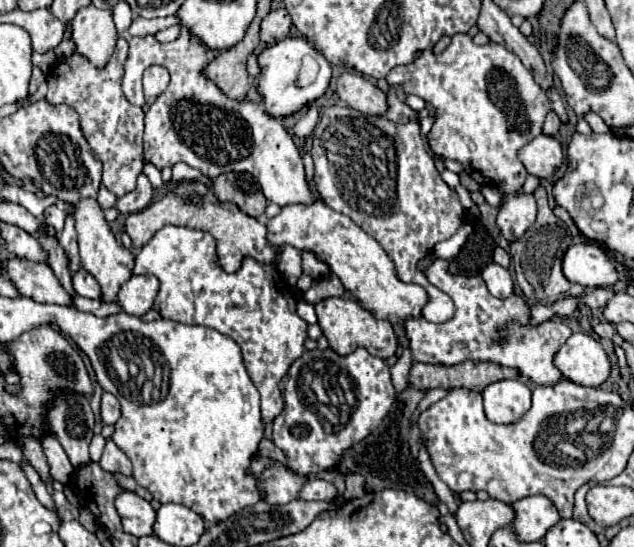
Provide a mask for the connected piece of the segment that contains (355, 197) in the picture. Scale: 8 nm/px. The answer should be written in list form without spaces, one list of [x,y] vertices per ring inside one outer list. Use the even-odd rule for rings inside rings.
[[[331,105],[323,109],[319,123],[313,131],[311,155],[315,161],[315,185],[321,199],[335,211],[349,215],[359,227],[363,227],[385,253],[395,263],[395,273],[403,283],[419,283],[429,287],[425,275],[417,269],[417,261],[425,257],[439,241],[449,239],[463,223],[463,205],[459,195],[447,187],[439,171],[433,165],[433,157],[423,145],[419,119],[409,119],[407,123],[391,123],[381,115],[363,115],[351,107]],[[319,137],[331,137],[331,165],[327,151]]]

